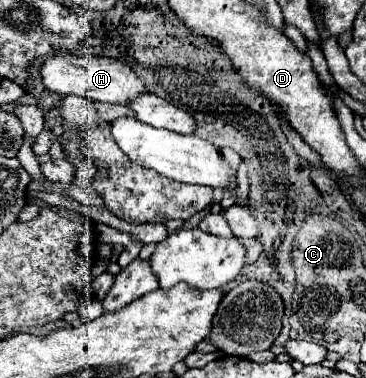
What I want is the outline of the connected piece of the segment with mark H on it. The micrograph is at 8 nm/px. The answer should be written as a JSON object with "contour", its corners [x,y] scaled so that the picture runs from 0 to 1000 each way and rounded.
{"contour":[[[139,148],[112,175],[117,222],[167,249],[205,249],[238,265],[270,265],[270,270],[303,270],[303,275],[358,275],[363,259],[380,259],[380,249],[396,249],[396,217],[336,164],[309,153],[216,153],[216,148]]]}

